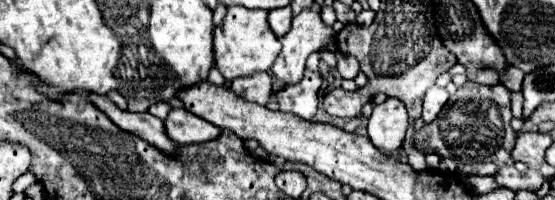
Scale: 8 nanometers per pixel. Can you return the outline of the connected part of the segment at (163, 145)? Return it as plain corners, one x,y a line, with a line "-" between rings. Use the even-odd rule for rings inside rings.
86,92
84,94
98,110
102,110
118,128
122,128
124,132
136,134
140,138
144,138
146,142
154,144
156,148
164,150
164,152
176,152
178,144
174,144
172,140
168,140
166,132
164,132
164,124
162,120
154,118
148,112
130,112
130,110
120,110
114,102
110,102
110,98
106,94
96,94
96,92

